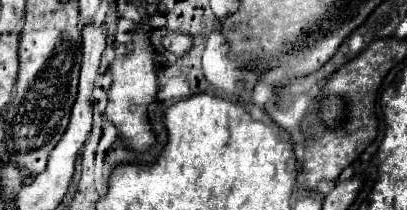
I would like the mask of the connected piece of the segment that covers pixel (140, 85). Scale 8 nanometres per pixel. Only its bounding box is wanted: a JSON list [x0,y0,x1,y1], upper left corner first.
[107,32,159,152]

